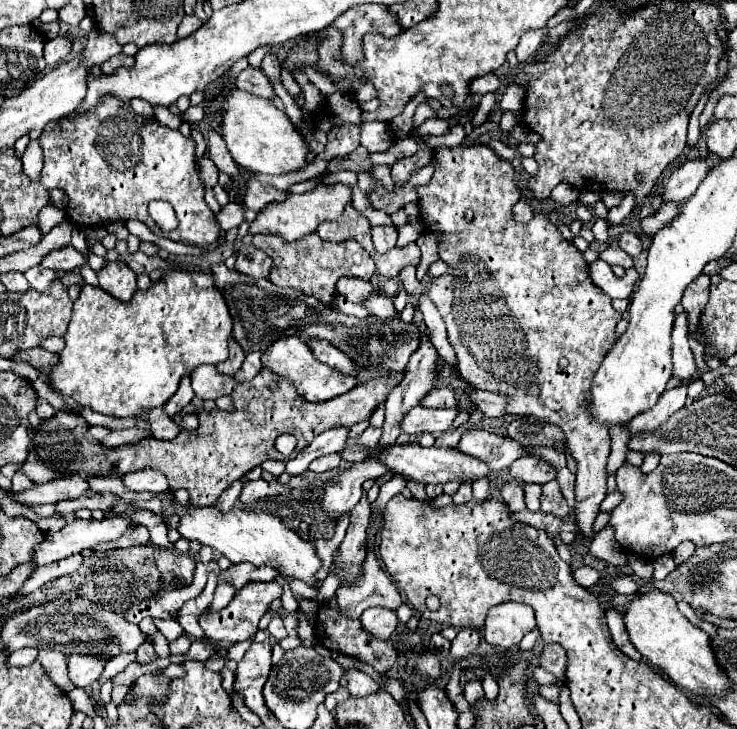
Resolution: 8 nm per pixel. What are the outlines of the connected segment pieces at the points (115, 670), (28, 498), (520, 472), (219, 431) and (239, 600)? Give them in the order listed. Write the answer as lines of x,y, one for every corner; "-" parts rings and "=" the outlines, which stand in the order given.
121,653
121,655
113,657
106,665
101,677
98,679
98,684
102,685
106,680
123,671
134,661
136,661
135,653
=
59,477
43,485
35,485
31,491
19,493
17,503
25,505
43,505
43,503
59,503
67,499
77,499
89,491
89,483
85,477
=
521,457
519,461
511,463
511,475
513,479
517,479
521,485
525,483
547,483
551,479
555,479
555,469
551,467
551,463
547,463
545,459
539,457
=
261,369
255,379
235,385
231,399
235,409
221,411
213,409
207,413
205,409
197,409
199,427
195,431
187,431
181,427
179,435
171,441
161,441
155,437
143,439
131,445
107,447
97,439
89,437
89,425
79,413
57,411
49,419
41,419
39,427
31,433
31,447
41,463
51,467
57,475
107,475
107,477
123,477
141,469
159,469
171,489
187,489
193,507
209,507
217,501
221,491
229,487
233,481
241,479
253,467
261,465
267,459
285,461
285,457
275,449
275,439
283,433
291,433
297,439
295,451
307,447
313,437
327,429
335,427
351,427
359,421
365,421
373,415
379,403
385,403
385,397
395,389
405,371
391,371
383,377
369,379
367,383
355,385
351,391
343,393
343,397
333,397
331,401
323,401
319,405
307,405
307,401
299,401
295,397
295,389
281,381
279,391
271,391
269,383
275,377
269,369
=
249,583
249,585
245,585
241,591
235,593
233,601
225,609
221,609
219,613
211,613
211,615
203,613
199,617
205,637
213,639
213,641
229,641
229,643
251,639
255,635
255,631
259,627
259,619
265,615
269,603
279,599
281,595
283,595
283,589
277,583

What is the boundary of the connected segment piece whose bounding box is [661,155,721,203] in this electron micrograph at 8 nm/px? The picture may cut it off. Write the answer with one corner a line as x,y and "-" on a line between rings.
709,155
707,159
695,159
683,163
679,169
673,171
669,181
663,187
661,201
687,201
703,181
703,177
709,173
713,165
717,165
721,159
715,155

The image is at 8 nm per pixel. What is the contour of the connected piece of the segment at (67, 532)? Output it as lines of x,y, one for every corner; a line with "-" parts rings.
111,515
101,521
75,519
75,521
67,523
61,531
47,535
43,543
39,543
39,549
35,551
33,567
53,563
53,561
69,557
73,553
81,553
83,549
91,549
99,543
115,541
123,533
131,531
135,525
137,523
131,517
123,517
123,515

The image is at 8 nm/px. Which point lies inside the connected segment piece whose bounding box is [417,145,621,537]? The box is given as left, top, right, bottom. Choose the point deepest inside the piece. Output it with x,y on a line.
525,319

